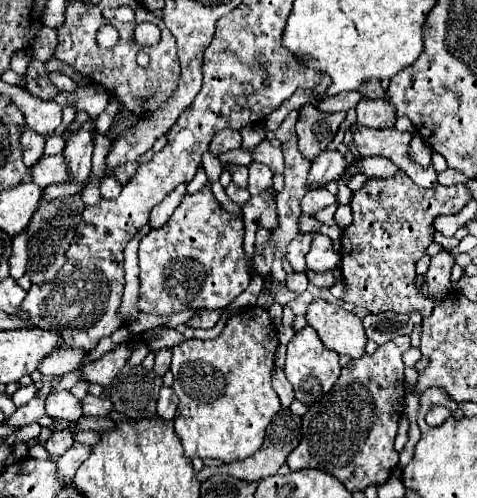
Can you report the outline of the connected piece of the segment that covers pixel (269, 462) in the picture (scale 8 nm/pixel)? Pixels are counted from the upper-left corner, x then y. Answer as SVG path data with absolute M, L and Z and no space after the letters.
M282 408L270 422L268 430L266 430L266 440L264 440L264 446L250 458L246 460L238 460L238 462L232 462L232 464L224 464L220 468L202 468L202 472L196 474L196 478L202 482L214 474L228 474L228 476L236 476L240 480L248 480L248 482L258 482L260 478L266 478L266 476L272 476L278 472L278 468L286 462L288 454L300 444L300 438L302 438L302 418L300 416L294 416L288 408Z

